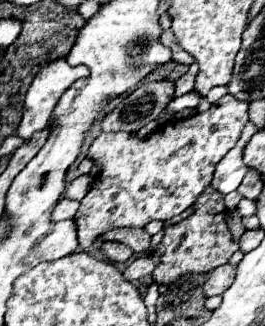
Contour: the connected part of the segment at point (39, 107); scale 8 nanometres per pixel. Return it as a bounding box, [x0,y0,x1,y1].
[16,59,90,139]

